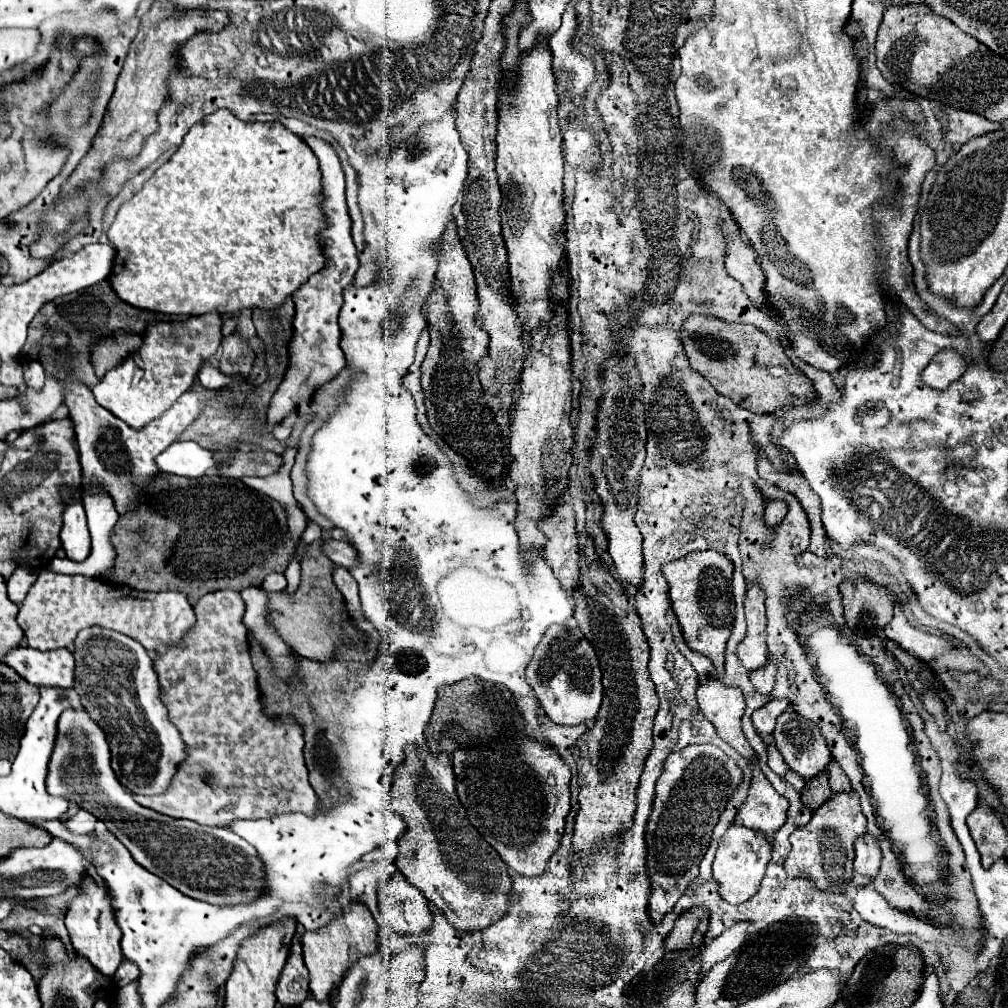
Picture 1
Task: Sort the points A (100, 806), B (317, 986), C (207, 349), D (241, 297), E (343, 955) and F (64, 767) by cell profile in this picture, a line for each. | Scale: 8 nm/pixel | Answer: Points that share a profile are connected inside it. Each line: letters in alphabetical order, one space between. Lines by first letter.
A F
B E
C
D

